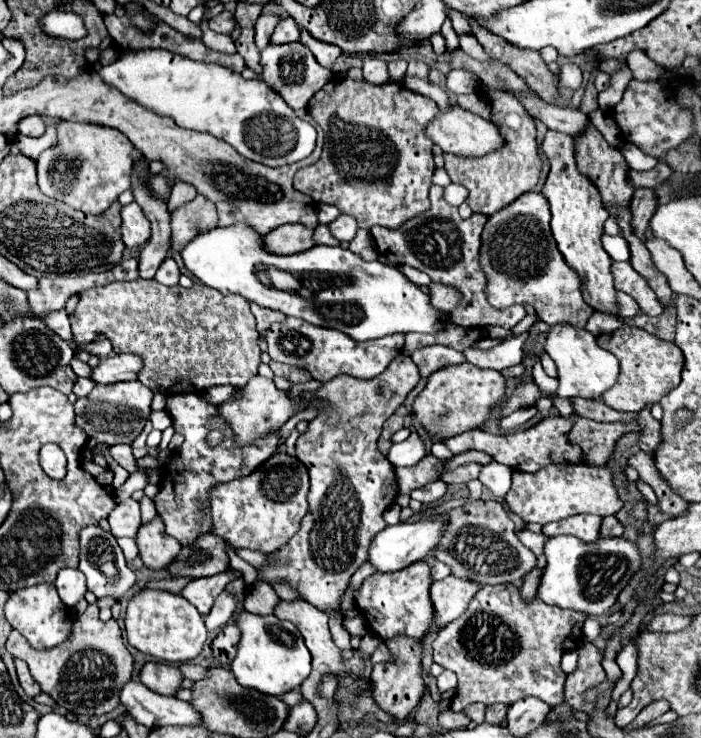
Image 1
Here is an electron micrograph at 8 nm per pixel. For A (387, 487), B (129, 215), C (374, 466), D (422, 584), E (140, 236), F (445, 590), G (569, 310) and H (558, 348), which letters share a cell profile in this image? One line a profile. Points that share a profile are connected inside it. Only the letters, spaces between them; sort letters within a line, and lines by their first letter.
A C
B E
D
F
G
H

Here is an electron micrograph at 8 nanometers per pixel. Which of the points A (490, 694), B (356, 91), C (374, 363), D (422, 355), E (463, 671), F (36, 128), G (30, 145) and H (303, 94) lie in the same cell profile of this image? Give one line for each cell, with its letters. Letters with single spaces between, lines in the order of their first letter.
A E
B
C
D
F
G
H

